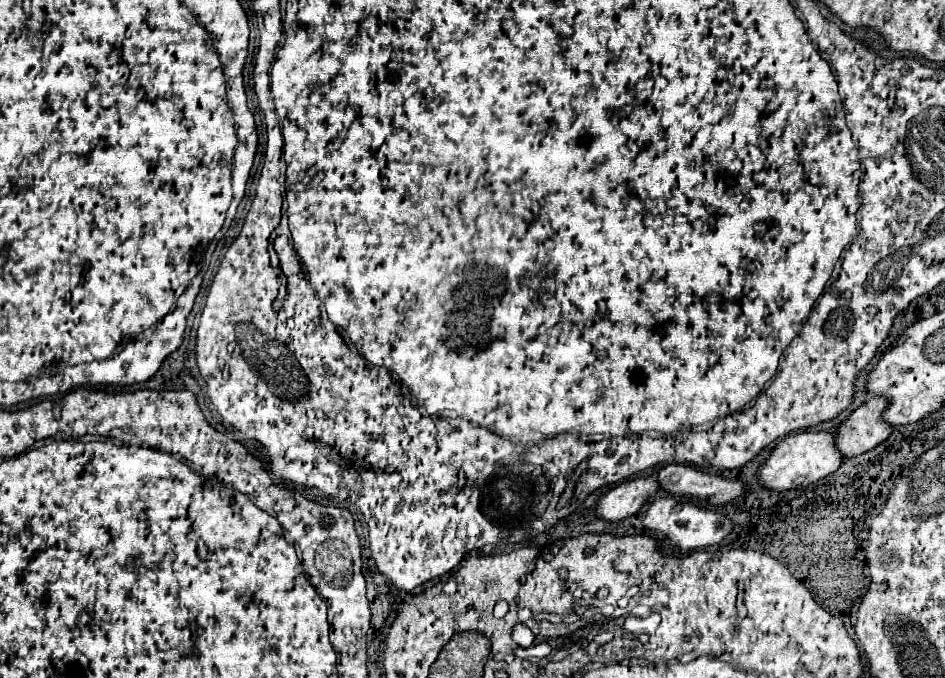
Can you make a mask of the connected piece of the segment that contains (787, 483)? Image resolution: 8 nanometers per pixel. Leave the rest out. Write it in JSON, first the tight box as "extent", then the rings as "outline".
{"extent":[760,432,844,490],"outline":[[[800,432],[786,436],[770,454],[760,470],[760,484],[768,490],[792,490],[800,486],[810,486],[812,482],[836,472],[844,462],[844,454],[836,448],[834,432]]]}

